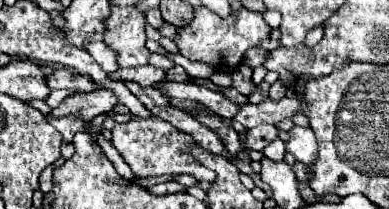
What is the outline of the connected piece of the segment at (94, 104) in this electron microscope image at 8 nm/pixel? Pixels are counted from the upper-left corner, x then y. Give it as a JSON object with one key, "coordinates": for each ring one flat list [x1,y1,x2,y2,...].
{"coordinates":[[100,88,96,92,88,92,88,94,72,94,68,96,58,108,54,108,50,112,50,116,54,118,62,118,62,116,74,116,82,122,90,122,94,116,112,110,118,104,116,96,112,90]]}

